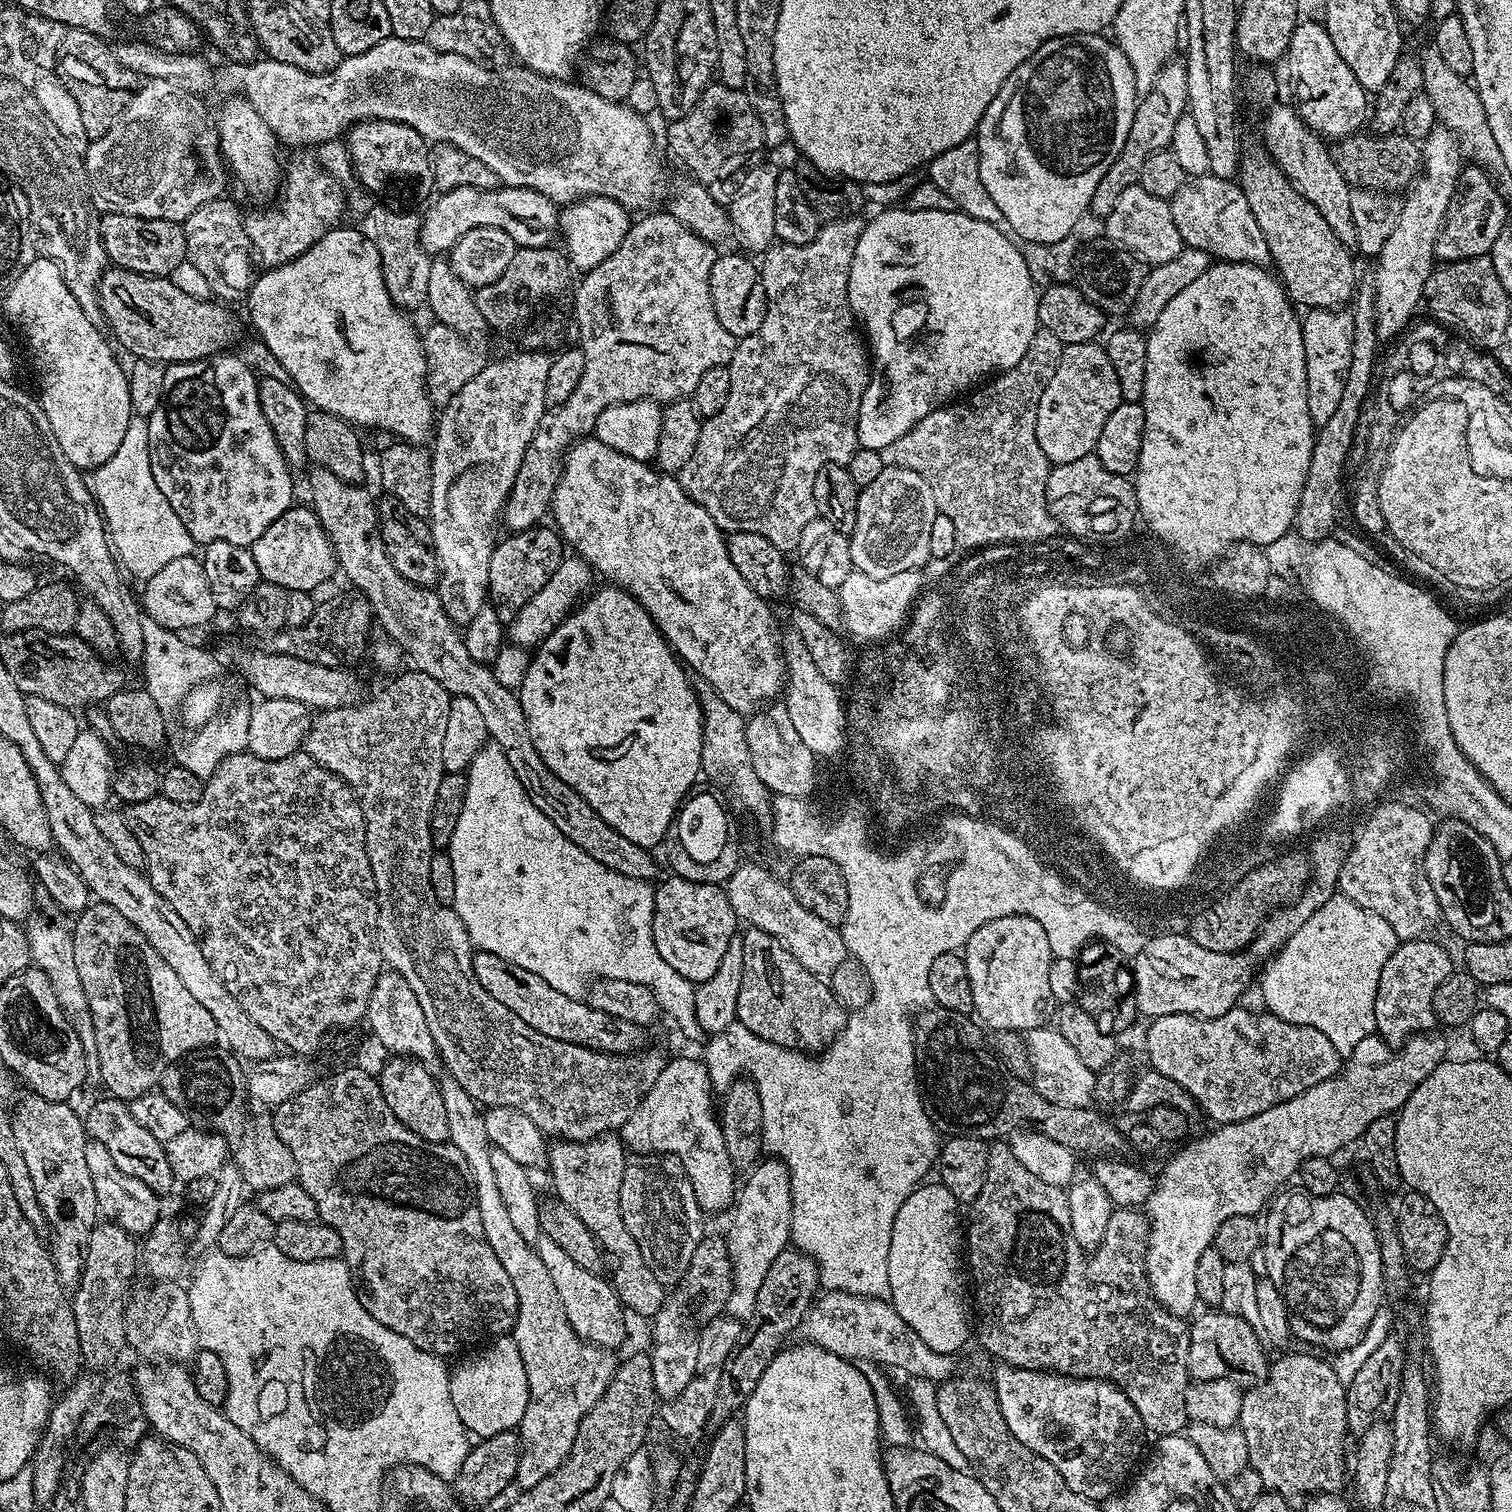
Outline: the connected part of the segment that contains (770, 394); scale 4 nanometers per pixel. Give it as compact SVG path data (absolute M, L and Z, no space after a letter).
M847 216L841 220L829 220L821 227L819 234L810 242L805 244L785 244L783 242L773 243L766 252L763 253L762 263L759 265L760 277L762 278L762 286L766 290L766 298L768 305L766 306L766 318L762 318L762 326L758 326L758 330L754 330L754 334L743 337L736 345L736 353L732 356L732 363L727 365L730 370L730 398L726 398L726 406L722 406L722 410L718 410L718 414L707 417L700 425L700 437L698 438L698 446L694 446L694 455L690 457L690 462L686 462L686 466L682 466L682 470L678 474L680 485L686 490L686 494L690 498L694 498L694 502L698 502L698 506L702 506L706 510L706 514L710 514L710 518L714 518L714 522L719 526L721 532L727 534L729 532L753 532L754 534L762 534L762 538L770 538L770 542L774 542L774 546L778 546L784 553L791 553L798 546L798 538L802 534L802 530L806 526L806 522L810 522L816 516L816 503L814 502L814 474L818 474L818 470L827 464L847 465L857 450L856 439L858 438L858 430L856 423L858 422L858 406L862 402L862 394L868 385L870 375L870 356L866 351L865 341L862 339L861 329L858 327L858 321L852 314L852 308L848 305L848 283L850 282L850 266L854 262L854 250L858 246L858 238L862 234L865 221L860 216Z

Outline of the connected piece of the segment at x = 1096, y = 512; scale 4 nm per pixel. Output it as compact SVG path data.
M1094 454L1055 465L1046 482L1046 502L1057 525L1065 533L1080 535L1082 540L1120 540L1138 520L1133 481L1106 470Z

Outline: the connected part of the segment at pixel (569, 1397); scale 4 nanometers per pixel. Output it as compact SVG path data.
M451 1075L444 1078L439 1081L439 1086L442 1102L446 1102L446 1118L450 1118L448 1140L458 1146L466 1158L478 1202L478 1214L482 1214L482 1230L486 1230L486 1242L490 1242L494 1254L498 1254L498 1262L502 1262L506 1274L510 1274L514 1294L518 1294L518 1318L510 1335L518 1346L518 1354L522 1354L522 1366L526 1366L528 1401L526 1414L522 1414L518 1429L520 1457L515 1483L520 1484L521 1489L533 1488L542 1482L542 1478L558 1470L570 1454L570 1446L574 1446L582 1418L600 1401L602 1394L606 1394L618 1360L612 1357L615 1355L609 1349L583 1340L570 1326L550 1273L546 1271L546 1266L542 1266L542 1258L538 1258L535 1247L518 1234L502 1193L498 1191L481 1105L466 1094L466 1090L462 1090Z

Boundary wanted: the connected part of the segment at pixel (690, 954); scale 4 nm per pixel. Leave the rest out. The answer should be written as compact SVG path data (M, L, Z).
M675 874L669 877L669 880L661 879L654 888L654 946L658 946L658 954L662 954L662 959L678 970L682 978L699 986L718 970L726 946L737 939L738 921L728 901L728 893L721 885L690 882Z

